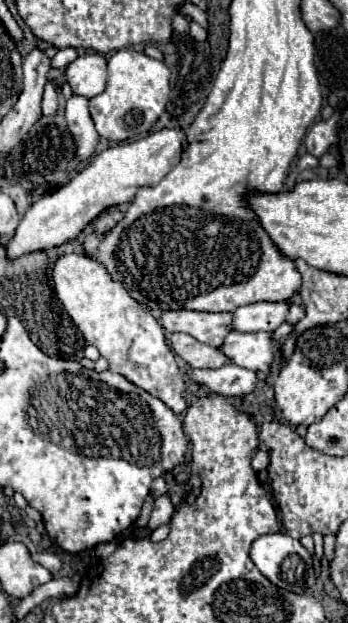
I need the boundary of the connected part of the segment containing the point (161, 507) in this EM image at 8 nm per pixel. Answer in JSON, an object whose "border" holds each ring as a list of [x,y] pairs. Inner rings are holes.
{"border":[[[161,495],[159,499],[155,499],[155,507],[153,507],[153,513],[151,513],[151,519],[149,519],[149,529],[155,531],[157,527],[165,525],[171,521],[171,513],[173,513],[173,505],[169,501],[169,495]]]}

